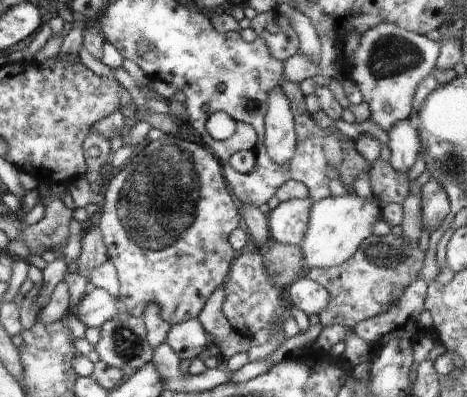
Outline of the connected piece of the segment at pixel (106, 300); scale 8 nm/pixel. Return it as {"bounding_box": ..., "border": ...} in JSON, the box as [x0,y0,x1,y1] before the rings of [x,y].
{"bounding_box":[75,287,118,328],"border":[[[89,287],[87,293],[79,301],[75,313],[87,328],[100,328],[103,323],[111,320],[118,313],[117,300],[102,288]]]}

